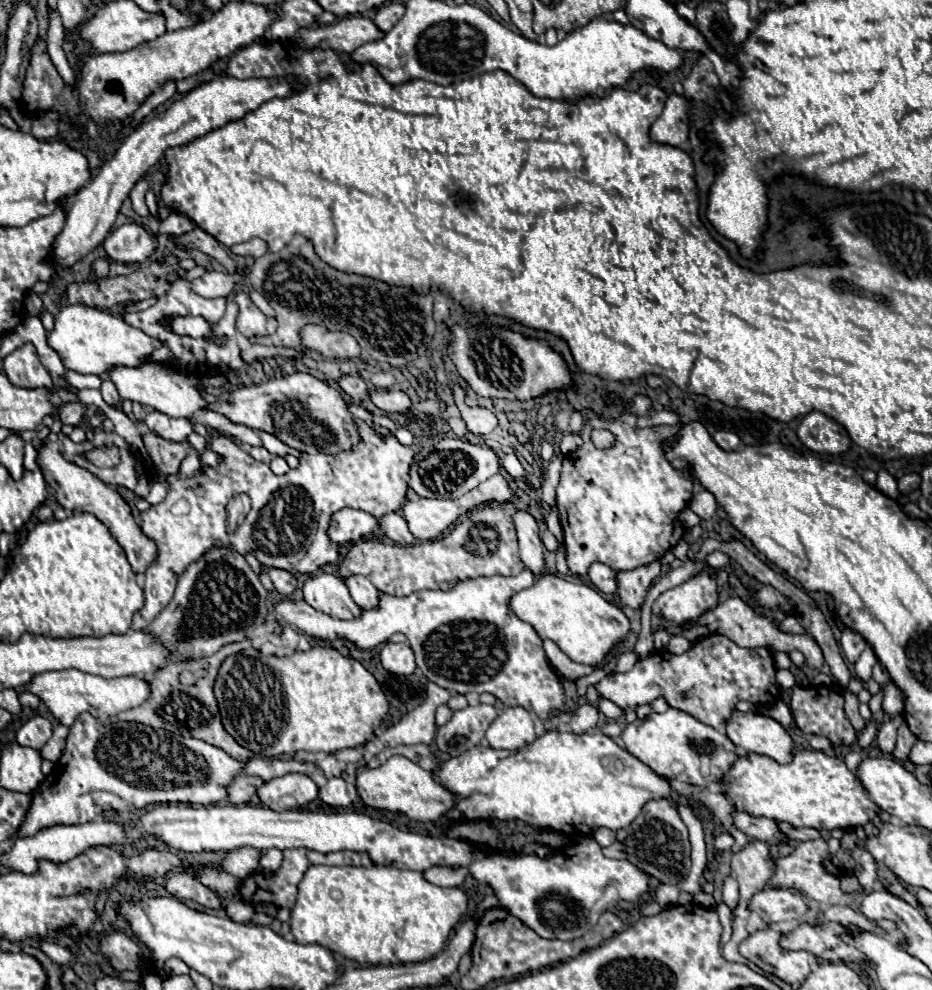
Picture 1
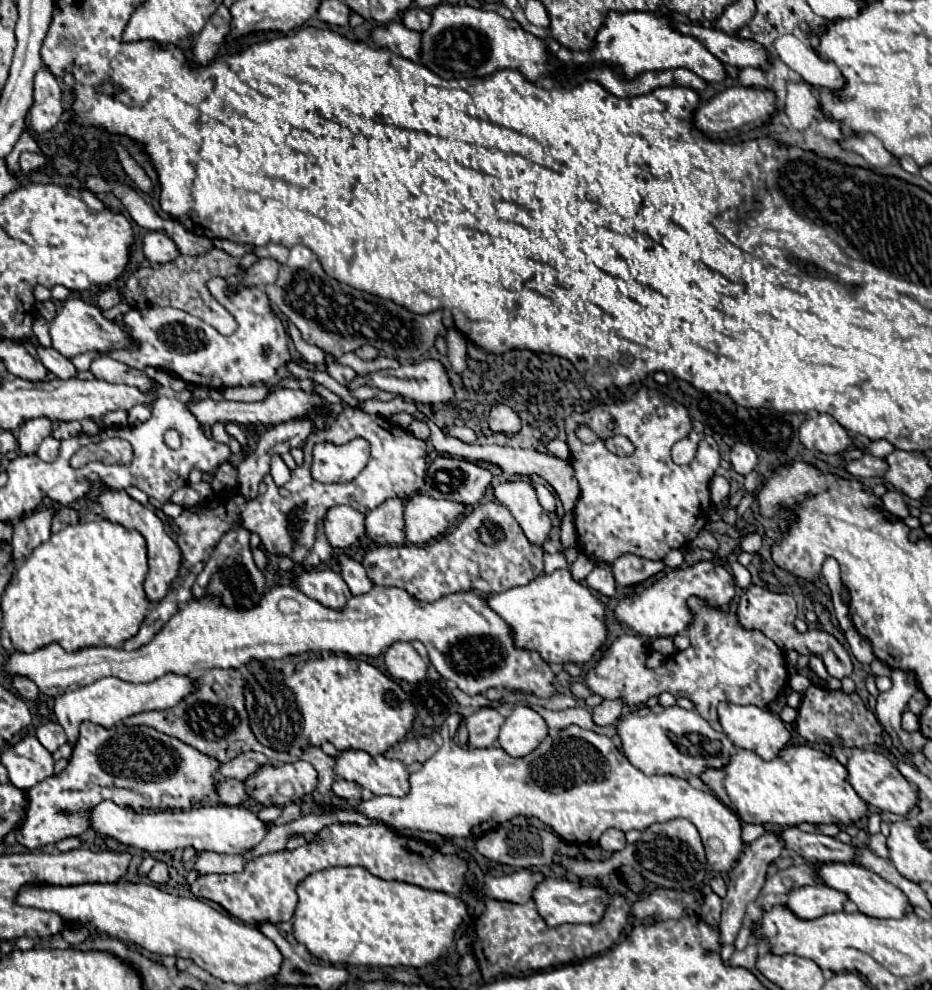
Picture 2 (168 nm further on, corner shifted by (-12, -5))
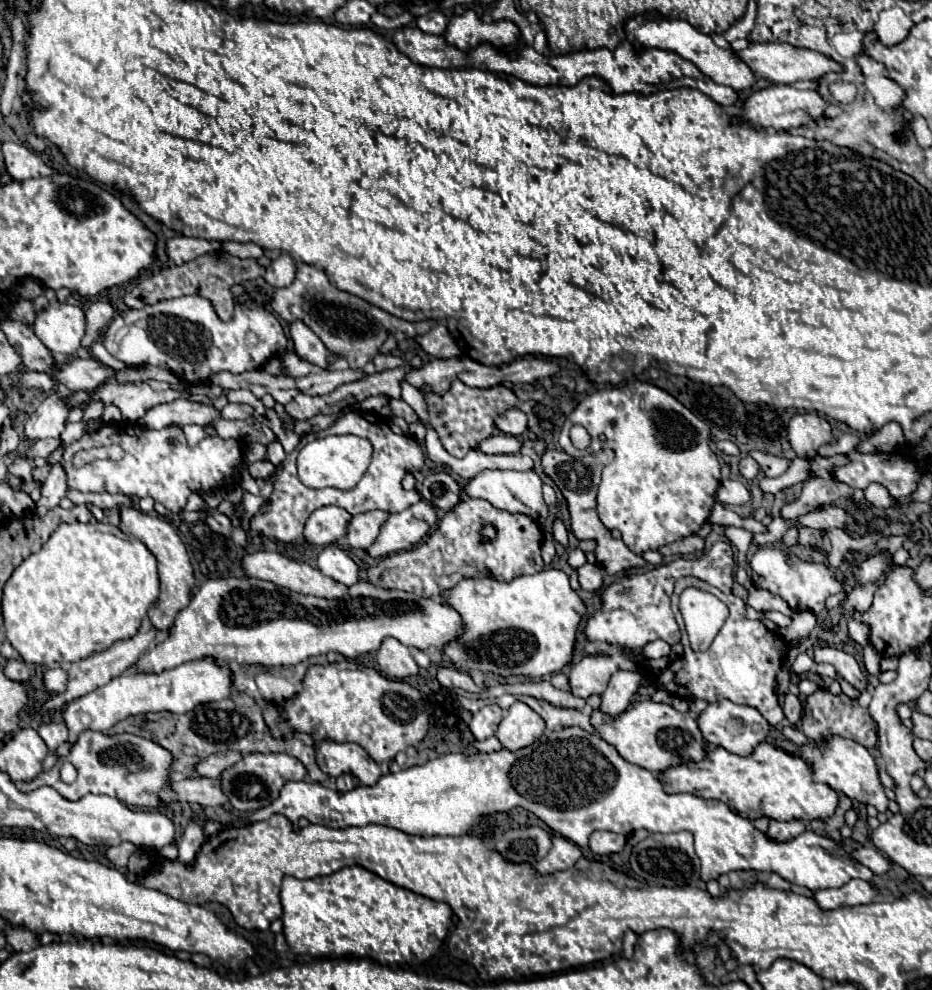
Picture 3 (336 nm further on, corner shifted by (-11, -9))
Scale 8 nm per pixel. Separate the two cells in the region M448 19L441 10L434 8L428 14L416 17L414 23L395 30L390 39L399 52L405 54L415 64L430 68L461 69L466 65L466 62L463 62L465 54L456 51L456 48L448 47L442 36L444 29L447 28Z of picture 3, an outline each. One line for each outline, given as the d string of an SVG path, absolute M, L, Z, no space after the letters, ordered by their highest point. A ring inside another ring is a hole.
M434 8L432 11L429 11L428 14L416 17L414 23L422 32L433 35L443 35L444 29L447 28L448 19L441 10Z
M415 23L394 31L390 38L399 52L405 54L411 62L430 68L461 69L466 65L465 54L448 47L442 35L422 32Z

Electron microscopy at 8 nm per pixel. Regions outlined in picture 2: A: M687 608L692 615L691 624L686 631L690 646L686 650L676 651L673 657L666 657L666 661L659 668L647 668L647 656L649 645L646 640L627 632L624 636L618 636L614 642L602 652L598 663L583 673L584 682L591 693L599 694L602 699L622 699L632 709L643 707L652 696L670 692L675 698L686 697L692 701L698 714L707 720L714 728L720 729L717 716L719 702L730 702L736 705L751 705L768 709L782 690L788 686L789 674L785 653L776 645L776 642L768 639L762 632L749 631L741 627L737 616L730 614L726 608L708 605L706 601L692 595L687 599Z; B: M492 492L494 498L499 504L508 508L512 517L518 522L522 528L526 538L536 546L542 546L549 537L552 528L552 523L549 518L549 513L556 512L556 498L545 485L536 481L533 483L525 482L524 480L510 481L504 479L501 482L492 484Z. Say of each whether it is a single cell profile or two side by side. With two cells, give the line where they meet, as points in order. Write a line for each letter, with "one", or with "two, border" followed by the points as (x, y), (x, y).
A: one
B: two, border (534, 482), (533, 487), (536, 497), (548, 513)

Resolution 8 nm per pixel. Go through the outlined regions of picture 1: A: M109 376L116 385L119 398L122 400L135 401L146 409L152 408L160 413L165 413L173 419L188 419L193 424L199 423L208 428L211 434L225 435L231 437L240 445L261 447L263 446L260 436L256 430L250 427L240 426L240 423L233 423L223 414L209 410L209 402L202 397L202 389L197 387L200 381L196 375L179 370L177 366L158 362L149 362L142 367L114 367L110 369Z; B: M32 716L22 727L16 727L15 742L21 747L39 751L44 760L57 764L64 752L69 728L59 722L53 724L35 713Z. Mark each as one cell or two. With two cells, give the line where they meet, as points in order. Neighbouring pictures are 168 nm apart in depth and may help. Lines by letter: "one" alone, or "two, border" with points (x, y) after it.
A: one
B: two, border (53, 724), (52, 734), (40, 751)

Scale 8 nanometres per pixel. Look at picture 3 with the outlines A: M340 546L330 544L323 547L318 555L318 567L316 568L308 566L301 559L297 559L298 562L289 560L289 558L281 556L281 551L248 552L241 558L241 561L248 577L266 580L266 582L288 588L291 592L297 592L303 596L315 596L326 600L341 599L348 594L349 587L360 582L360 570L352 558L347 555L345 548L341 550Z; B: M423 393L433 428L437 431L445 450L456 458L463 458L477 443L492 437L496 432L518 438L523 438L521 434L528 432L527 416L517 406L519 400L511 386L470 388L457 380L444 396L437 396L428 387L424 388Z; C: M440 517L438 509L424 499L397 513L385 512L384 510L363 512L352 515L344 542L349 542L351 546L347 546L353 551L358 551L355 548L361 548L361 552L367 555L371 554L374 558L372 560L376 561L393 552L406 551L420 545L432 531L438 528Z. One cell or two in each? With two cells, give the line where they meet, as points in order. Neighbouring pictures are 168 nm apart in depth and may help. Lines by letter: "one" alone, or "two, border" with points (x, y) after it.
A: two, border (318, 566), (324, 573), (348, 587)
B: two, border (516, 406), (501, 412), (494, 419), (494, 426), (497, 431)
C: two, border (390, 513), (380, 527), (373, 543), (365, 552)

